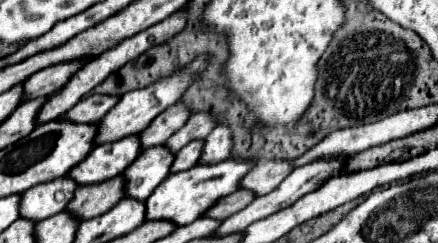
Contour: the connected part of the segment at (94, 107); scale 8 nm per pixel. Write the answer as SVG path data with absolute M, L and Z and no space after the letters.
M90 94L82 98L72 110L68 110L64 116L72 122L82 122L82 124L96 124L100 122L110 108L116 106L120 98L118 96L100 96L100 94Z

